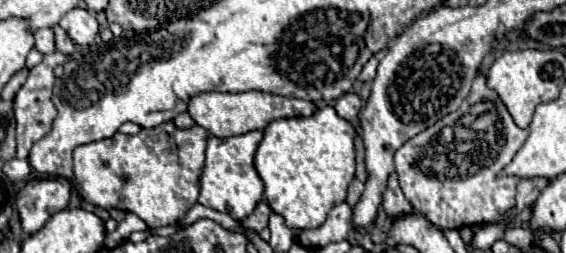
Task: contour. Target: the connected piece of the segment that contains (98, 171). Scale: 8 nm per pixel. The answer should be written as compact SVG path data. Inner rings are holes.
M169 121L151 129L143 129L137 135L115 133L113 137L81 145L73 151L73 171L75 171L77 181L81 183L83 199L107 211L115 207L125 213L135 213L151 229L173 225L197 203L197 195L199 195L197 175L201 175L201 167L205 161L207 137L211 135L203 127L195 125L193 129L177 129Z

